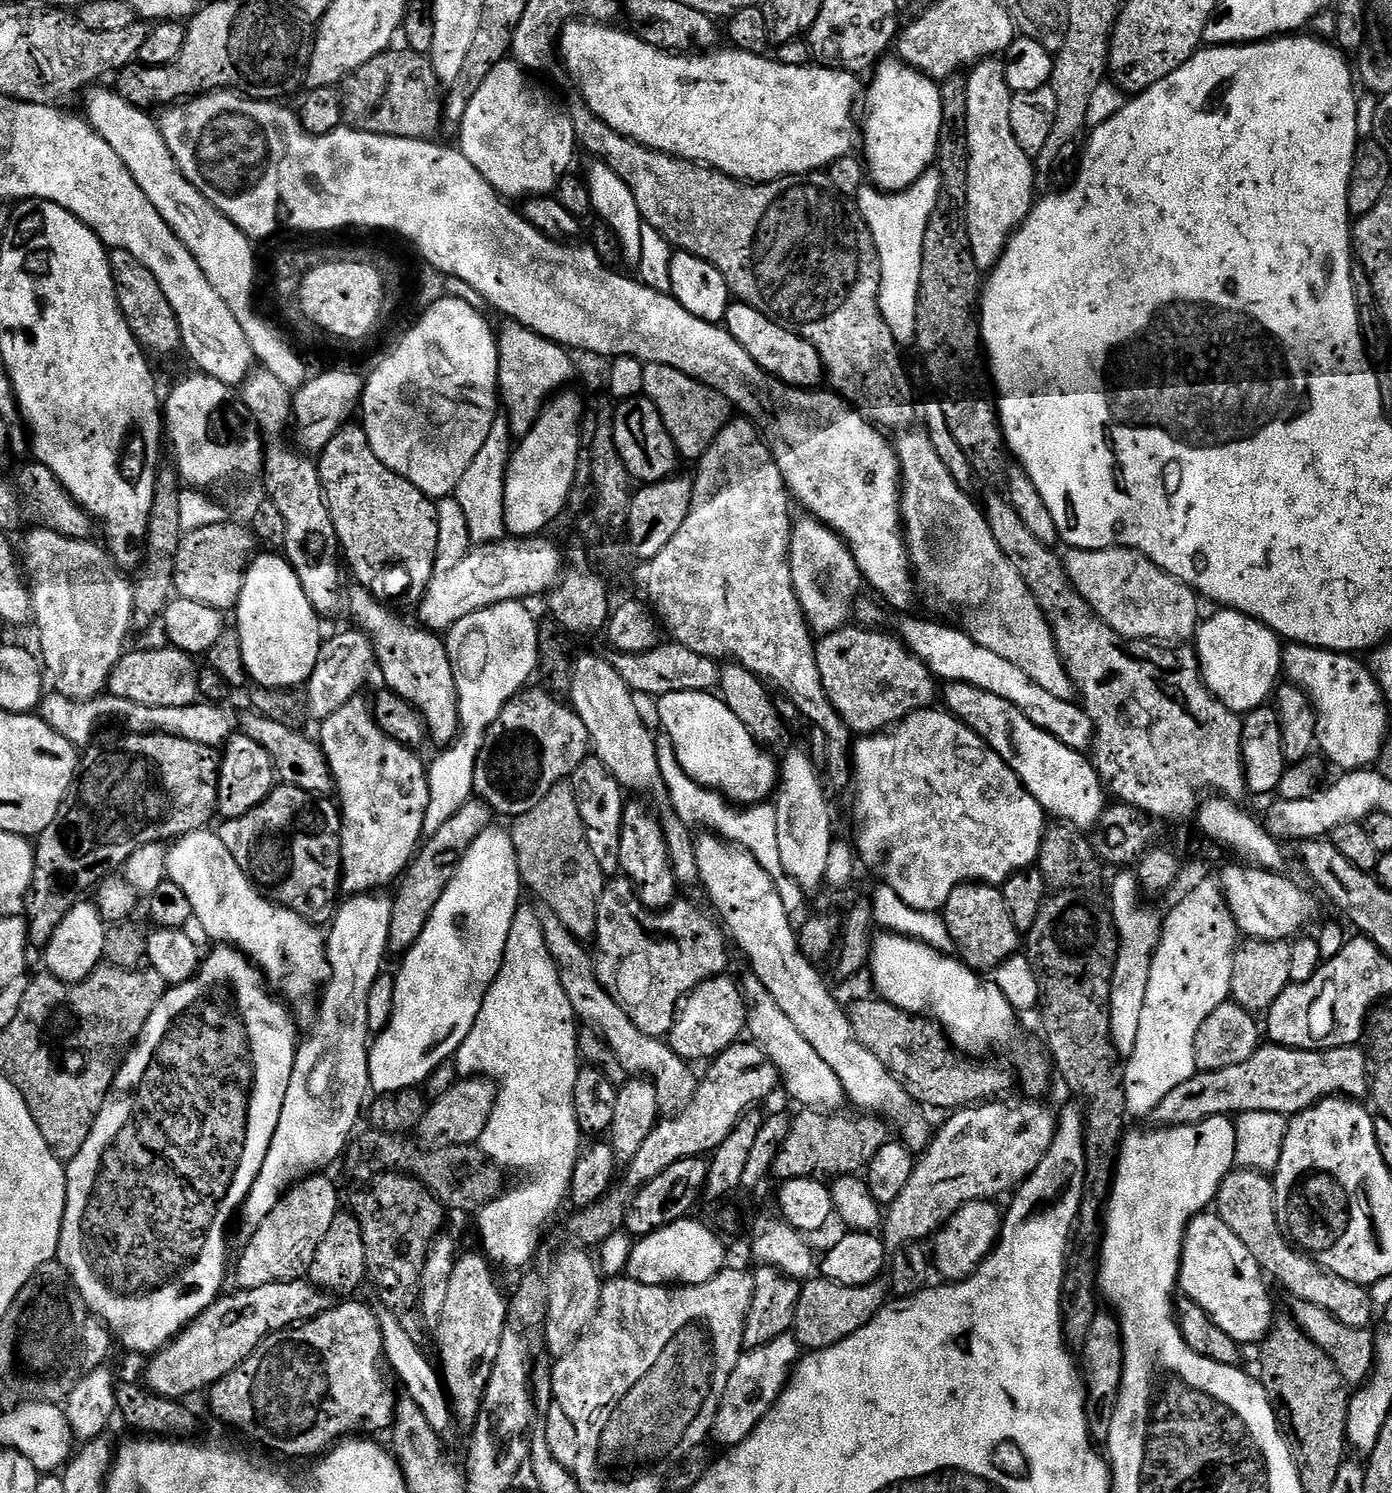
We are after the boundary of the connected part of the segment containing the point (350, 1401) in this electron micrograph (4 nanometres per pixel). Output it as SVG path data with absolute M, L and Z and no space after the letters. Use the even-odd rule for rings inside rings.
M364 1304L335 1305L295 1328L270 1333L242 1366L212 1385L212 1412L250 1439L284 1456L316 1458L337 1442L359 1433L359 1428L365 1428L368 1434L391 1429L396 1421L398 1392L388 1385L384 1372L386 1359L379 1315Z

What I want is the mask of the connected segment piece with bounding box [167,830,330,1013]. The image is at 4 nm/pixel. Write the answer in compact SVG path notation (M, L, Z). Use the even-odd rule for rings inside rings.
M201 830L187 832L179 837L167 849L167 879L173 880L175 884L182 886L182 890L186 890L186 898L190 898L195 923L208 940L216 940L212 942L220 946L240 949L264 973L273 993L283 997L297 1013L308 1012L311 1008L313 1011L322 982L327 981L330 975L326 940L321 929L309 924L297 912L277 904L257 888L238 866L234 854L226 850L224 839L219 834L212 830Z

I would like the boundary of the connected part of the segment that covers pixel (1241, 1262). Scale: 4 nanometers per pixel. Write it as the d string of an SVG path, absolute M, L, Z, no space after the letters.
M1204 1210L1188 1223L1178 1261L1178 1288L1187 1299L1210 1314L1218 1330L1226 1330L1241 1346L1259 1345L1272 1331L1272 1296L1264 1280L1265 1273L1254 1254L1250 1254L1242 1238L1220 1216Z

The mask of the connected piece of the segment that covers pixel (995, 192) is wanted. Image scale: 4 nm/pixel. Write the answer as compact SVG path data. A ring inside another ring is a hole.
M978 63L972 66L967 76L968 85L964 88L962 100L968 131L964 215L968 218L968 237L974 262L981 270L991 270L1000 261L1013 232L1032 213L1034 197L1038 192L1036 169L1033 157L1018 146L1018 138L1014 138L1014 130L1010 126L1010 102L1014 93L1006 82L1003 63Z

